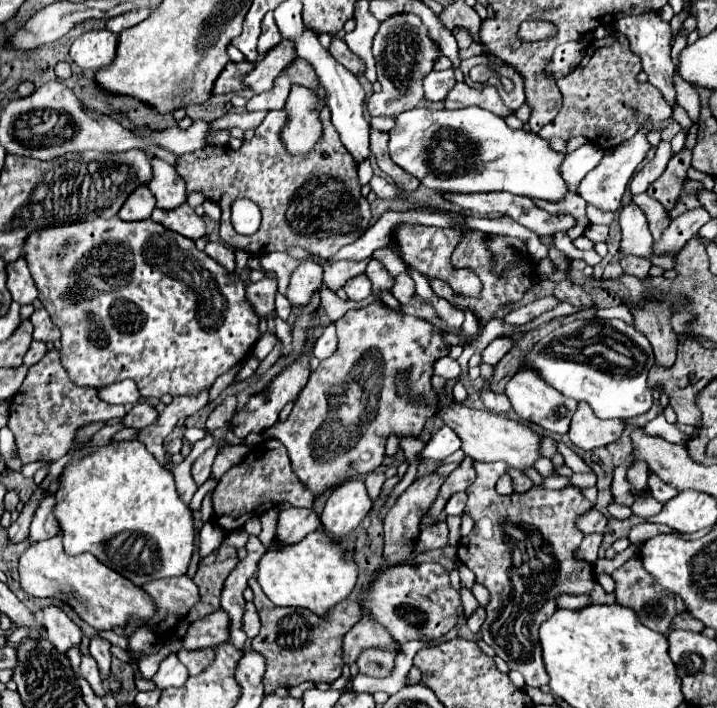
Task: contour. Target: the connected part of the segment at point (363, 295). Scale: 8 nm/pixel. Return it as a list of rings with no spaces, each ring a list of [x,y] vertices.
[[[357,275],[345,283],[345,291],[351,301],[363,301],[371,295],[371,281],[367,275]]]

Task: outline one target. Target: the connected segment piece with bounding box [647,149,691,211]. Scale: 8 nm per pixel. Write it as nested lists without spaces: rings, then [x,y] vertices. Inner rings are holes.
[[[683,149],[673,161],[667,165],[663,175],[651,183],[647,193],[655,197],[667,211],[675,207],[679,197],[683,195],[683,183],[687,181],[687,169],[691,167],[691,149]]]

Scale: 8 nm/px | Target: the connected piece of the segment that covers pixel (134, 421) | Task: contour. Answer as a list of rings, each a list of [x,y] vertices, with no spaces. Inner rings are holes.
[[[137,403],[129,409],[129,413],[123,417],[123,425],[125,427],[133,427],[133,429],[141,429],[151,425],[157,419],[157,411],[155,407],[151,407],[149,403]]]

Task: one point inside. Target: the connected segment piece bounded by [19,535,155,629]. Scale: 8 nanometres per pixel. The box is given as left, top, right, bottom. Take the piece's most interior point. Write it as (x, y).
(101, 597)

